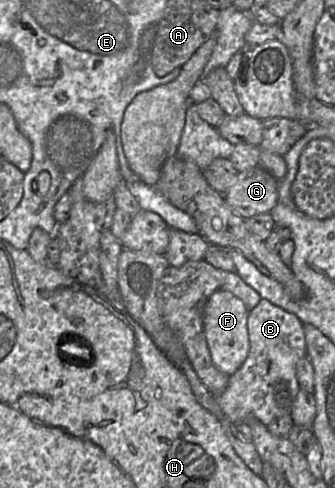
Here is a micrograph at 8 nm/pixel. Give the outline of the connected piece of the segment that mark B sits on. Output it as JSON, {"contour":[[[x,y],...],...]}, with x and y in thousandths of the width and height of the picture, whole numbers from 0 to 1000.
{"contour":[[[782,611],[743,639],[740,684],[746,701],[740,732],[719,752],[684,770],[675,797],[645,811],[645,820],[669,850],[693,867],[761,859],[797,873],[833,855],[869,850],[884,811],[899,797],[884,770],[884,746],[899,734],[916,732],[907,662],[881,643]]]}

